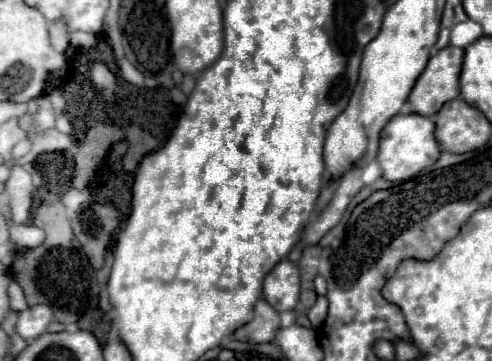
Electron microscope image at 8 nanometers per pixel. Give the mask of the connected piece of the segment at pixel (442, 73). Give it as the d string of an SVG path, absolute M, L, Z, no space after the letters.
M447 46L429 58L427 68L417 78L407 100L411 112L433 116L439 112L441 104L459 96L457 76L461 72L461 56L461 48Z

